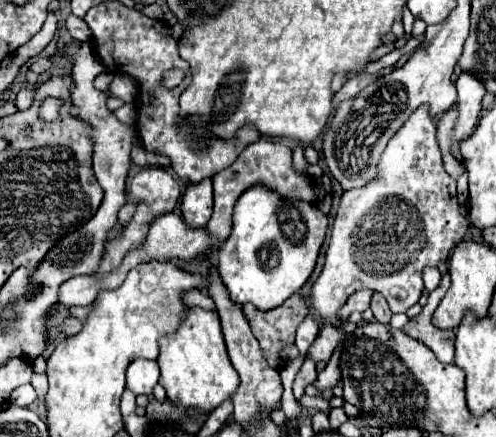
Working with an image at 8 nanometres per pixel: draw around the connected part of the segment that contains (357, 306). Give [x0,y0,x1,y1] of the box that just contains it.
[339,289,373,319]

